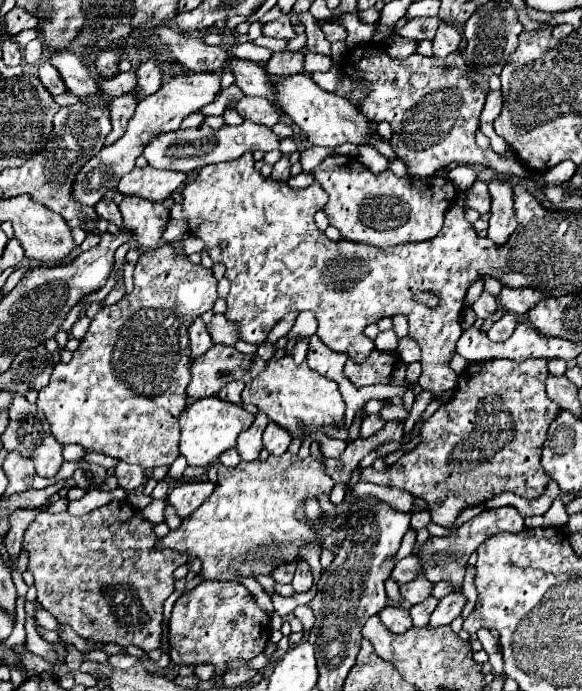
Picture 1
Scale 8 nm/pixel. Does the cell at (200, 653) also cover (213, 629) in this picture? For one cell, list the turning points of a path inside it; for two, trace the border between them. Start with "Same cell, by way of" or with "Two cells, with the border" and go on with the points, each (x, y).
Same cell, by way of (210, 640)

